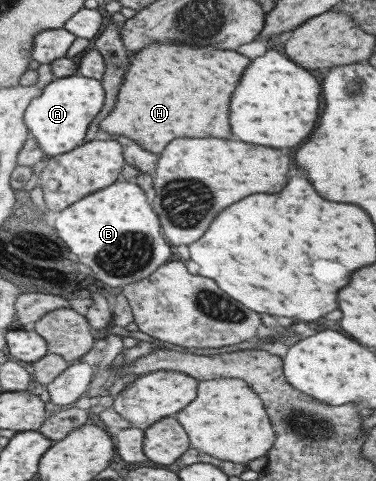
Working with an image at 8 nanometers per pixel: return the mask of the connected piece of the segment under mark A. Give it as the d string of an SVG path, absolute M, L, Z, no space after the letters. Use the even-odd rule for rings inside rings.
M78 74L55 78L46 84L40 94L28 103L23 114L24 124L37 148L52 157L81 146L86 128L104 104L104 95L101 81Z

